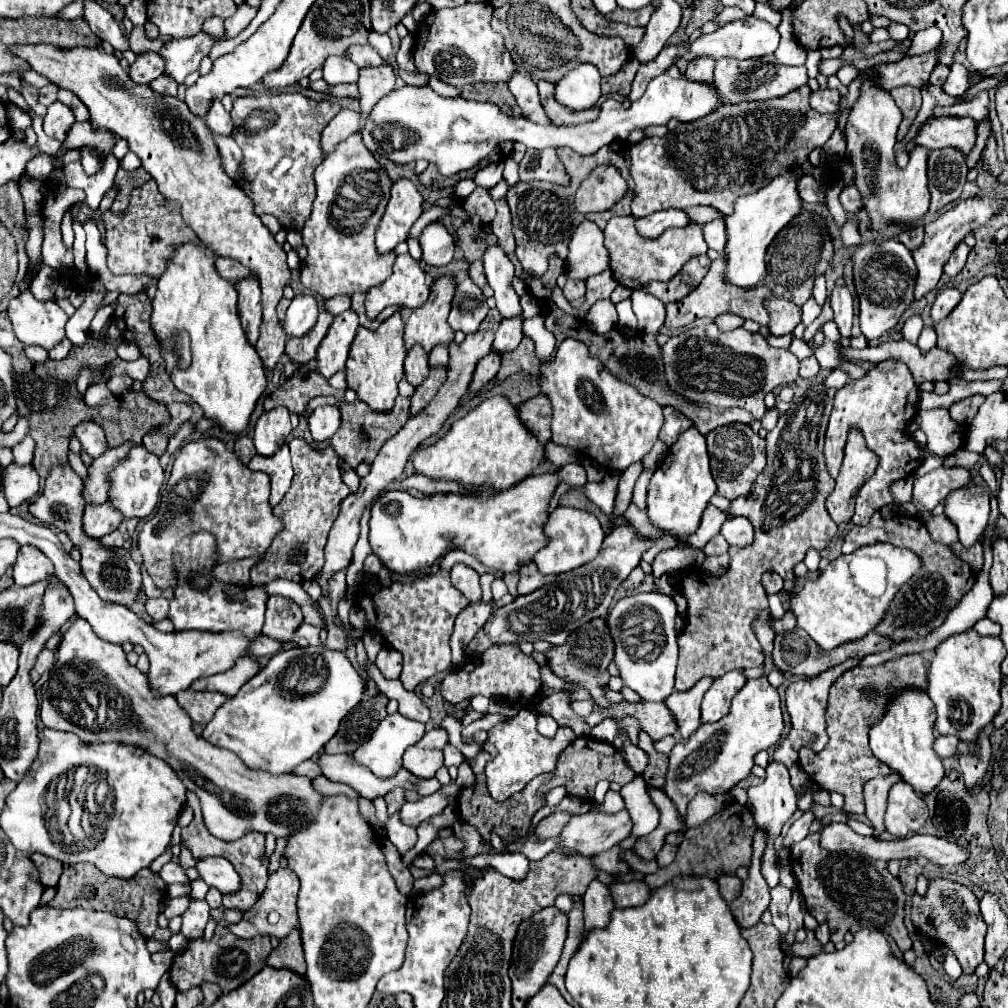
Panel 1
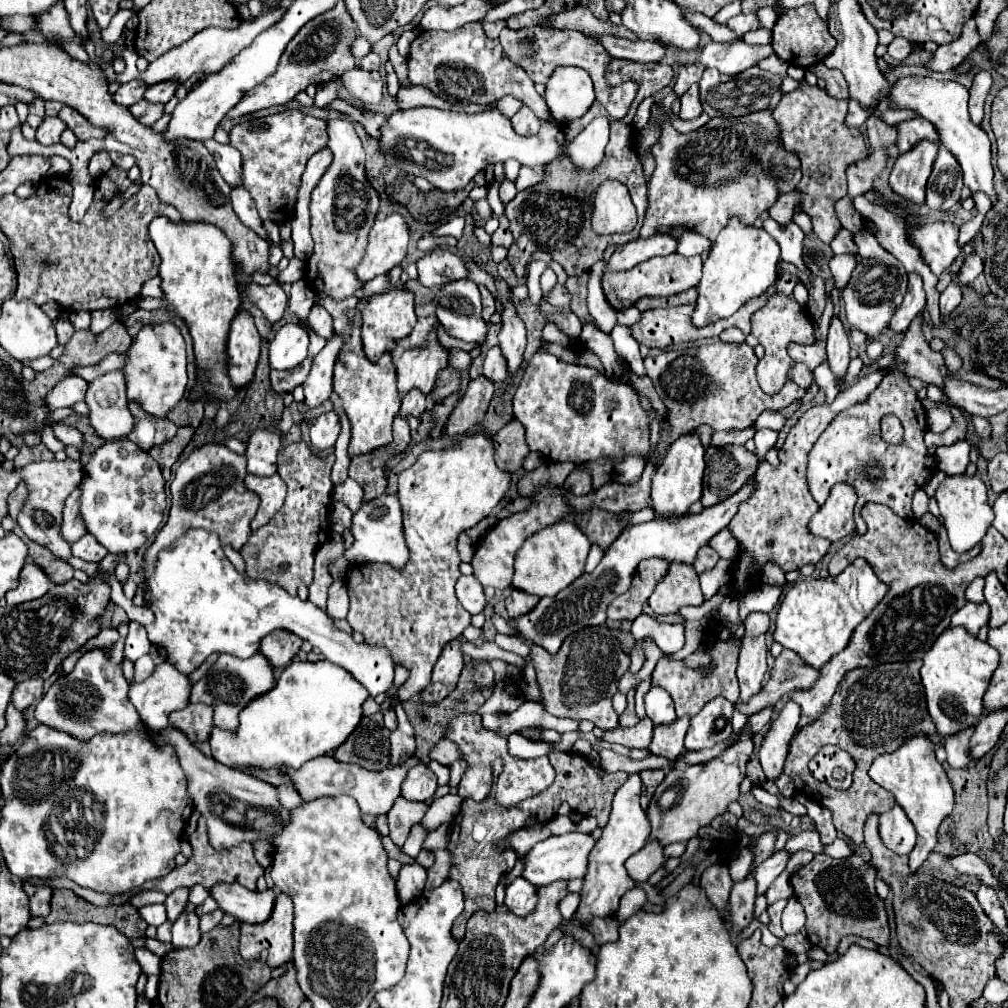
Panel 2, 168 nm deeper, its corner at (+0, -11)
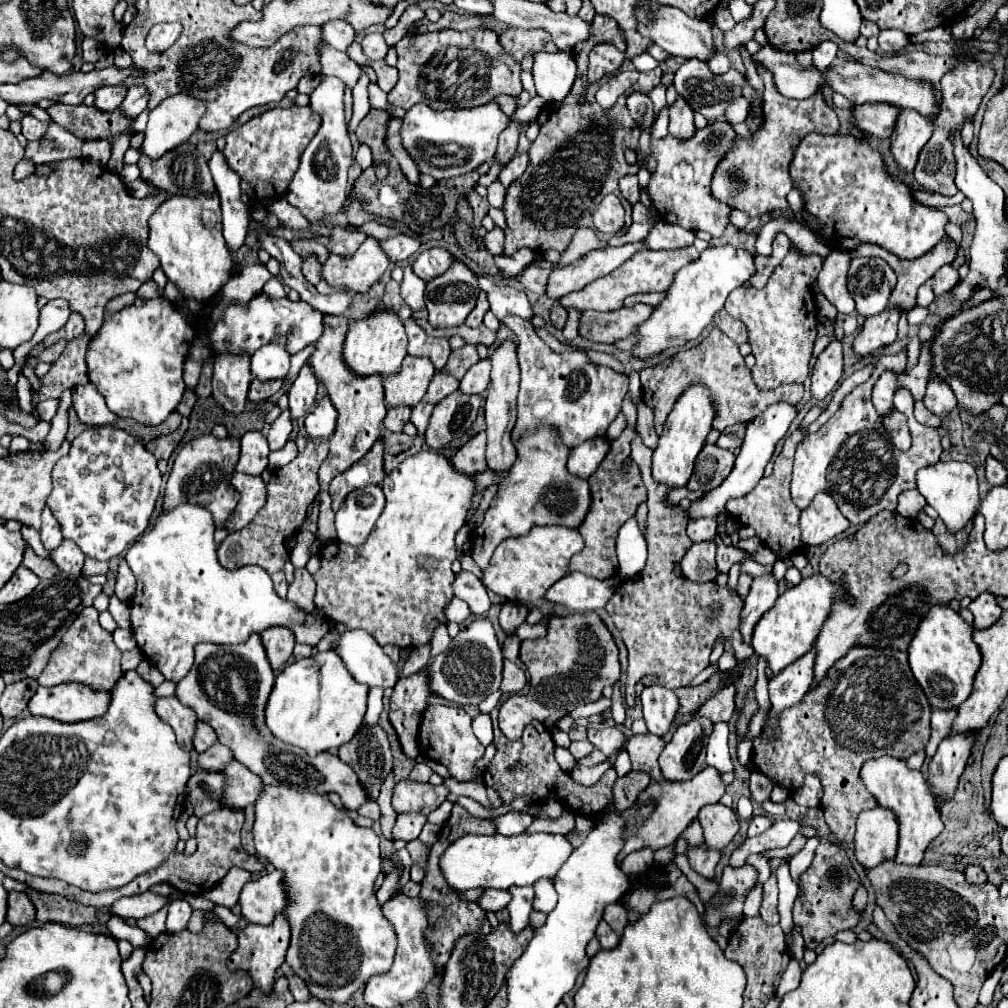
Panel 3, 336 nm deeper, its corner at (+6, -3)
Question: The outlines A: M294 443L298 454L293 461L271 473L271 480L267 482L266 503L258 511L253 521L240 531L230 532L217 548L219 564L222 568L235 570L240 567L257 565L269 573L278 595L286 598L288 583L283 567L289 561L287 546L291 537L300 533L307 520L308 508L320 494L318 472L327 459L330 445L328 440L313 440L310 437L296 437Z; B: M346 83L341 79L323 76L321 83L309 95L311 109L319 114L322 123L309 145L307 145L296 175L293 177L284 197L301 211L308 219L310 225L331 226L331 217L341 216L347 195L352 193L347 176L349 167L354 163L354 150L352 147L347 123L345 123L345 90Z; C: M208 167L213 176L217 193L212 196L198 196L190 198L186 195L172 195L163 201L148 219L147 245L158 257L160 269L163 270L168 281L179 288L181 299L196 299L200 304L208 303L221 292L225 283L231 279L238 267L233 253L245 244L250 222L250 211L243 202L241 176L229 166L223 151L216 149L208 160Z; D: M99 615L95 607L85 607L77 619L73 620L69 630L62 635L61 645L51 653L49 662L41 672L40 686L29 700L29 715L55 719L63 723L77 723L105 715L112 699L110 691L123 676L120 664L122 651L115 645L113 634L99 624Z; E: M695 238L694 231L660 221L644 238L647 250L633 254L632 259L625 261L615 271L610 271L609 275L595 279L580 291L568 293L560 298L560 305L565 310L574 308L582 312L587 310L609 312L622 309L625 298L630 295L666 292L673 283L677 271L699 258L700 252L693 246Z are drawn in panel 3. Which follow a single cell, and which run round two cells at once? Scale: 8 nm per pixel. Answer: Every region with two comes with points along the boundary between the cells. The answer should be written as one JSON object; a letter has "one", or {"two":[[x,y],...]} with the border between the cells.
{"A":"one","B":"one","C":{"two":[[217,192],[221,210],[222,235],[226,245],[233,252]]},"D":{"two":[[40,686],[48,686],[66,681],[78,681],[94,689],[107,690],[109,692]]},"E":{"two":[[692,246],[670,248],[648,249]]}}

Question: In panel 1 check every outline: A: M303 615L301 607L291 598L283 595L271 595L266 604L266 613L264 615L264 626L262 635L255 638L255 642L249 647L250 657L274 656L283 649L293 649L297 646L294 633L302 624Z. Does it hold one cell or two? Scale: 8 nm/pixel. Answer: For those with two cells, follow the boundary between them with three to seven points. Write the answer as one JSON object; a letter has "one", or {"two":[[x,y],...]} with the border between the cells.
{"A":{"two":[[262,635],[273,637],[283,642],[294,640]]}}

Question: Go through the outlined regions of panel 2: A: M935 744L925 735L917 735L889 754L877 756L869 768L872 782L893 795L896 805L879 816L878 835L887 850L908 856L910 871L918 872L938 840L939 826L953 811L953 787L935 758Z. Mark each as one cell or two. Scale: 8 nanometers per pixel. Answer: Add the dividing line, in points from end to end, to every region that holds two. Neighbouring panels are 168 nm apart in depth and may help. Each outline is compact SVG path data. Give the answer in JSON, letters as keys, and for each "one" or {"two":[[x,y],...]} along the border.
{"A":{"two":[[896,805],[900,806],[915,829],[915,843],[908,855]]}}

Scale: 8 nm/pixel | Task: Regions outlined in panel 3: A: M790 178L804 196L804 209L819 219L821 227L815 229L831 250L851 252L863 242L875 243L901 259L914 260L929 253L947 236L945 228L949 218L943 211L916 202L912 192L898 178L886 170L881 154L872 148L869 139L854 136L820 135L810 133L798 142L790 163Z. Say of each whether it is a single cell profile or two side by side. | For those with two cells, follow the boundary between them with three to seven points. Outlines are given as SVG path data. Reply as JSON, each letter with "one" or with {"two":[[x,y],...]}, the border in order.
{"A":"one"}

